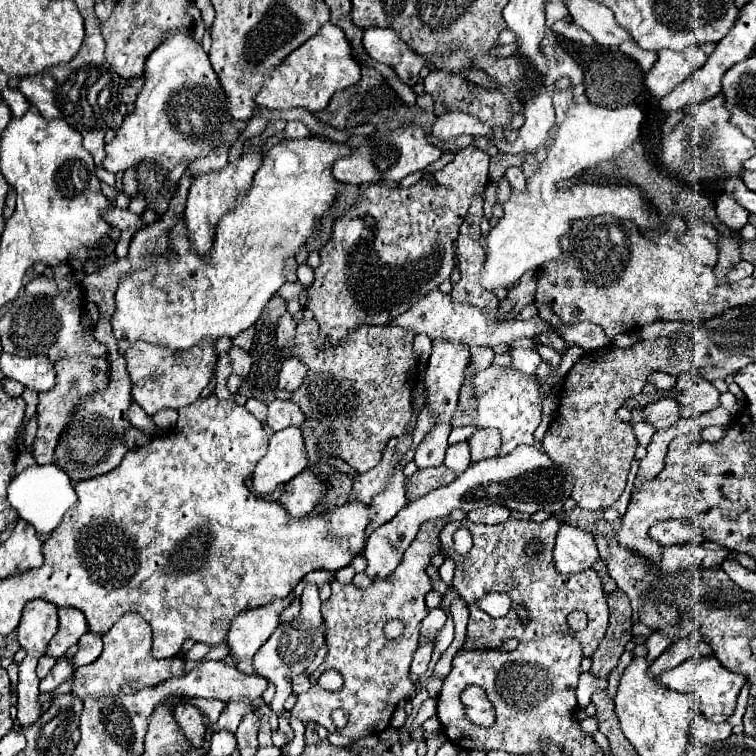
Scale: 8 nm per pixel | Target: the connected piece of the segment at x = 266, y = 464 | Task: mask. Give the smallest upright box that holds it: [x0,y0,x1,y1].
[254,428,308,494]

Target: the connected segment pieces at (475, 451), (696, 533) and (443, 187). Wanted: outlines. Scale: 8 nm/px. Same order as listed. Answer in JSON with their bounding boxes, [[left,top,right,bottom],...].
[[468,428,501,462],[650,518,704,546],[308,146,490,348]]

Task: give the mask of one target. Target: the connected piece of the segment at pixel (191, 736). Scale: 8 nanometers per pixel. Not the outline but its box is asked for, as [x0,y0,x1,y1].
[174,704,206,748]

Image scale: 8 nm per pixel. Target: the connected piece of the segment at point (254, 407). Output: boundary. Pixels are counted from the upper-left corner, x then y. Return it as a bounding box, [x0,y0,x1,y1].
[246,398,266,422]

